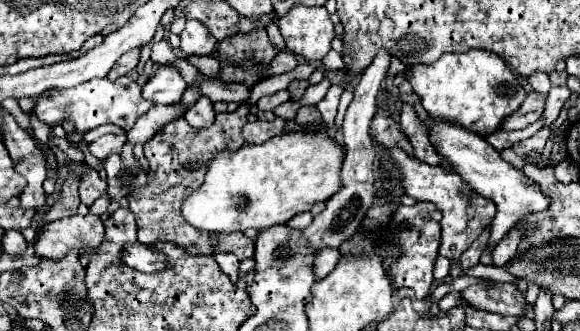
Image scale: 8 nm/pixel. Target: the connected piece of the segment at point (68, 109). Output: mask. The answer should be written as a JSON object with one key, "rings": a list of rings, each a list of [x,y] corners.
{"rings":[[[127,75],[120,77],[111,83],[107,77],[97,81],[89,81],[81,87],[73,87],[73,89],[49,89],[43,91],[41,95],[35,97],[35,115],[47,123],[47,125],[61,125],[63,121],[73,121],[75,129],[79,133],[87,133],[103,123],[113,123],[123,127],[125,131],[133,129],[135,121],[145,115],[149,109],[153,107],[151,101],[141,97],[141,87]]]}

